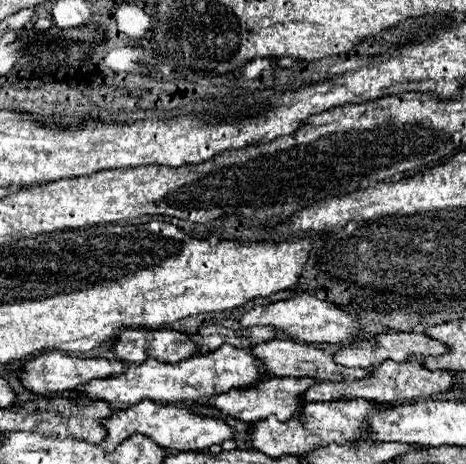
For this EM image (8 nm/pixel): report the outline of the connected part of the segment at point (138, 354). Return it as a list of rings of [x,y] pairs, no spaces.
[[[128,329],[114,343],[116,359],[140,365],[146,357],[176,363],[196,353],[196,343],[186,333],[174,329]]]

